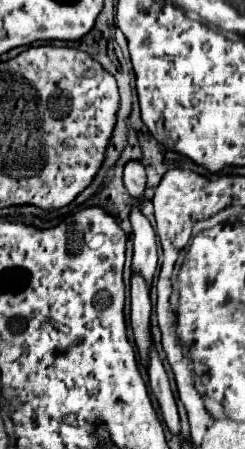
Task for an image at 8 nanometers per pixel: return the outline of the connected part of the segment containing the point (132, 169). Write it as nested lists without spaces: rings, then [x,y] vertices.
[[[128,162],[124,168],[124,186],[128,194],[142,204],[144,202],[144,188],[146,188],[146,170],[140,162]]]

